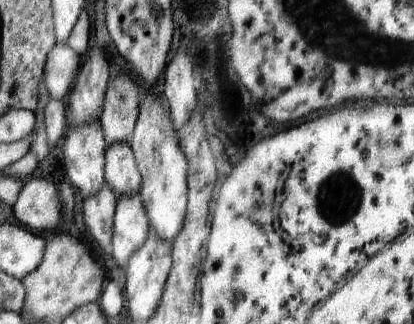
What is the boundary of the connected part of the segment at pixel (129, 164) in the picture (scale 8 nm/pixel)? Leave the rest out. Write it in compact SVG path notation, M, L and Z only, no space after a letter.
M111 143L106 145L106 153L104 159L104 179L107 185L115 191L117 200L123 195L140 195L140 187L142 178L137 168L134 155L128 143Z

